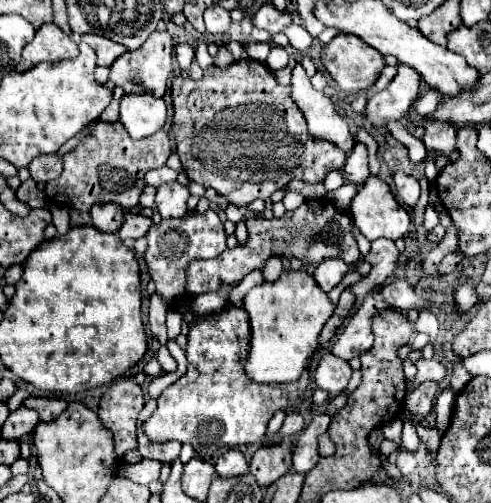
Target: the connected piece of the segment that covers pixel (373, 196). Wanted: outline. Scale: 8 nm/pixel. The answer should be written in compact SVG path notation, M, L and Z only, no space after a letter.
M368 177L368 183L362 185L362 189L360 189L358 195L354 197L350 209L352 209L354 223L358 225L360 233L362 233L368 241L374 241L374 239L380 239L380 237L386 237L386 239L396 241L398 237L404 237L404 235L408 233L410 215L408 215L408 211L396 201L390 185L388 185L386 181L382 181L380 177Z

